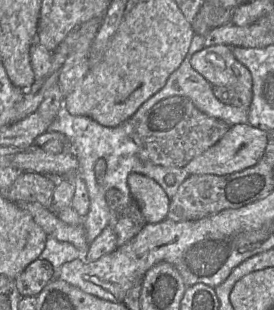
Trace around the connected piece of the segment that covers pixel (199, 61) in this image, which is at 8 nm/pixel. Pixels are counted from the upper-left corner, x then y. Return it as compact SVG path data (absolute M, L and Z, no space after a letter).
M224 44L204 46L192 55L191 65L212 86L242 86L252 91L251 74L234 57L230 46Z

